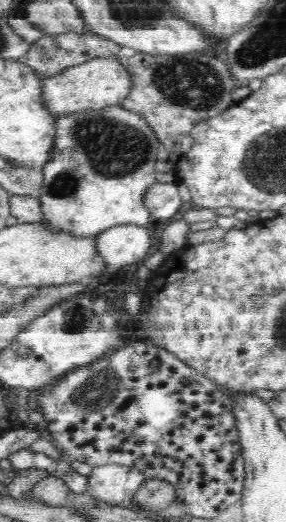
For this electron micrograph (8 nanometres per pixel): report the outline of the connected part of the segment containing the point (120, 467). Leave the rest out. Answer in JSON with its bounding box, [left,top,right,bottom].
[88,463,147,505]

